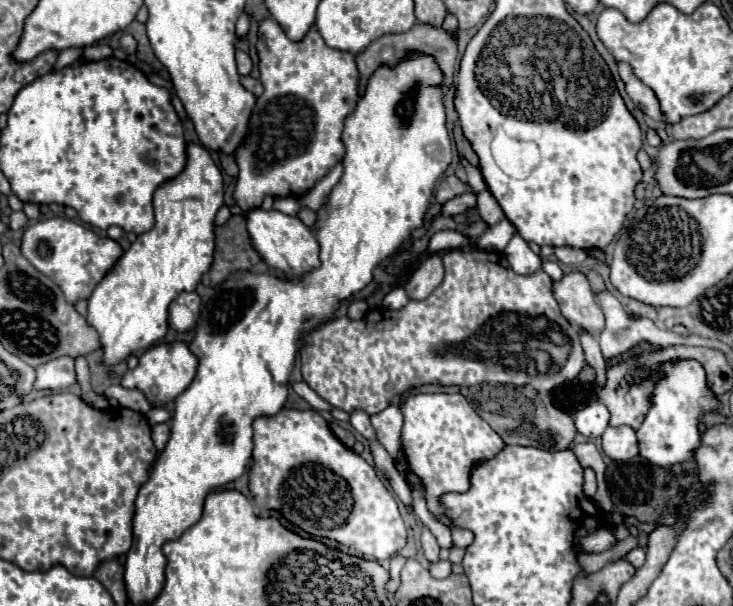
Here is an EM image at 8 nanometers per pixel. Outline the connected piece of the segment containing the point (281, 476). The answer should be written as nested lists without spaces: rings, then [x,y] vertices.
[[[282,408],[274,416],[260,416],[252,424],[254,450],[248,472],[248,488],[260,510],[276,510],[290,524],[302,528],[312,538],[326,538],[338,544],[338,550],[364,560],[388,560],[406,546],[406,526],[398,512],[394,496],[388,492],[376,470],[352,448],[344,446],[328,422],[314,410]]]

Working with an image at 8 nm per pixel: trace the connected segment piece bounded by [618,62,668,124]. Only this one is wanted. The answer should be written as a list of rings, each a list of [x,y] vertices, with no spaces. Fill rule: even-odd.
[[[620,62],[620,64],[618,64],[618,70],[620,70],[620,76],[622,76],[624,84],[626,84],[626,92],[628,92],[628,96],[632,98],[632,102],[634,102],[644,114],[648,114],[652,120],[658,120],[658,122],[668,124],[668,122],[664,120],[664,114],[660,112],[660,102],[656,100],[656,94],[654,94],[646,84],[642,84],[642,82],[634,76],[632,68],[630,68],[628,64]]]

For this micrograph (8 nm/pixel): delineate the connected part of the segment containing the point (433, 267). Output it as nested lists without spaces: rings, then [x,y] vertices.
[[[430,256],[420,264],[420,268],[406,282],[406,294],[410,300],[424,300],[432,294],[432,290],[442,282],[444,266],[438,256]]]

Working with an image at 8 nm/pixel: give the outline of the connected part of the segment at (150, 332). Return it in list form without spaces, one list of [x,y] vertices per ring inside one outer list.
[[[188,144],[188,164],[180,176],[162,184],[154,194],[156,224],[152,230],[140,234],[130,250],[114,264],[88,298],[88,324],[96,328],[102,344],[102,364],[114,366],[126,360],[132,352],[148,350],[168,332],[168,306],[180,292],[192,292],[202,274],[208,272],[214,254],[214,216],[224,204],[222,176],[206,148]]]

